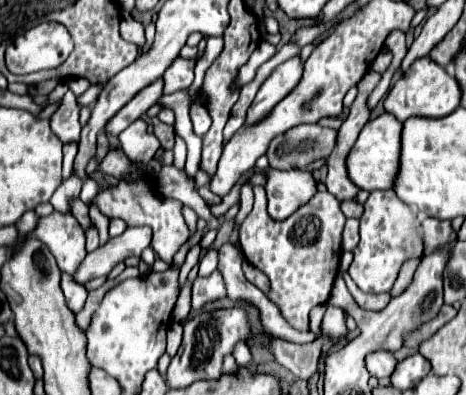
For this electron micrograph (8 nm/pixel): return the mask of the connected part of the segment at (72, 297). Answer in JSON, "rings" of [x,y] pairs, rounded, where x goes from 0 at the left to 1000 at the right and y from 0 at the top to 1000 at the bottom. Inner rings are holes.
{"rings":[[[133,689],[131,729],[137,737],[142,772],[150,777],[150,787],[155,792],[167,792],[180,777],[180,762],[185,762],[185,747],[189,747],[185,727],[180,722],[163,722],[146,691]]]}

